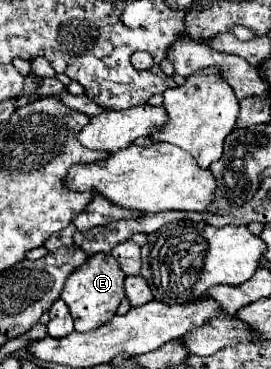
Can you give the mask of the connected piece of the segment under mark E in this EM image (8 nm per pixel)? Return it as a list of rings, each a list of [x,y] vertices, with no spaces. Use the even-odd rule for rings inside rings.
[[[93,254],[85,264],[73,270],[73,274],[67,278],[63,290],[61,290],[61,300],[67,304],[73,320],[75,320],[75,330],[77,332],[89,332],[111,320],[117,312],[117,306],[125,298],[123,294],[123,280],[125,274],[121,272],[117,260],[113,260],[111,254]]]

